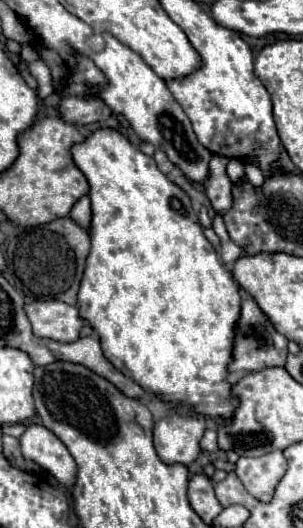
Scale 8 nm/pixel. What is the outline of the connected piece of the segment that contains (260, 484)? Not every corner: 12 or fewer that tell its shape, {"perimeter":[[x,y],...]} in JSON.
{"perimeter":[[281,450],[241,456],[235,472],[253,498],[269,502],[287,460]]}

